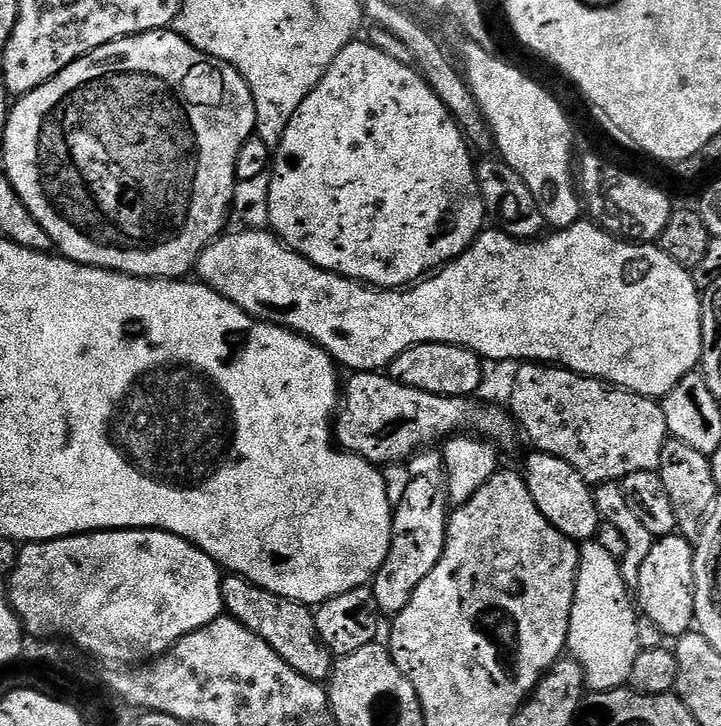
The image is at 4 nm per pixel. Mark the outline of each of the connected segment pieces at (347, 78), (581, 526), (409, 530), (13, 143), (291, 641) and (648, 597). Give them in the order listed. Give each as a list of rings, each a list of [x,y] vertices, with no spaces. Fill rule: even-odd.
[[[353,42],[340,51],[338,58],[334,58],[326,74],[318,82],[318,86],[314,86],[302,106],[298,106],[298,114],[290,118],[290,126],[286,126],[286,134],[282,134],[280,145],[274,150],[270,169],[269,225],[271,231],[293,252],[304,256],[322,270],[337,272],[339,276],[348,276],[351,280],[359,280],[361,284],[373,288],[399,290],[417,283],[425,274],[461,256],[485,227],[486,213],[480,184],[476,181],[476,164],[472,160],[470,145],[450,110],[442,106],[442,98],[438,98],[438,94],[430,90],[430,86],[415,67],[395,61],[369,42],[360,43]]]
[[[533,451],[532,457],[522,467],[523,475],[528,481],[530,498],[534,498],[534,506],[542,510],[542,514],[564,536],[577,542],[588,542],[600,529],[602,517],[596,508],[596,497],[593,489],[562,458],[554,458],[545,452]]]
[[[429,446],[414,453],[411,460],[407,461],[406,471],[408,473],[406,494],[395,504],[392,513],[392,545],[386,554],[386,562],[382,562],[382,566],[370,584],[381,613],[388,618],[395,618],[399,612],[406,610],[406,602],[410,602],[414,590],[418,590],[418,582],[422,582],[422,578],[426,578],[426,574],[430,574],[430,570],[434,570],[434,566],[438,564],[438,558],[442,556],[446,542],[446,530],[450,515],[448,471],[443,451]]]
[[[175,30],[144,32],[141,36],[126,36],[123,40],[115,40],[98,50],[94,50],[89,56],[84,56],[80,60],[75,60],[70,66],[66,66],[66,70],[62,70],[54,78],[50,78],[50,82],[46,82],[42,86],[38,86],[34,91],[27,92],[26,95],[19,97],[11,105],[8,113],[6,138],[2,142],[2,148],[4,148],[4,168],[2,168],[2,172],[14,186],[18,198],[22,198],[22,202],[26,202],[26,210],[30,210],[30,214],[34,214],[34,218],[38,218],[42,230],[46,230],[46,234],[50,234],[55,251],[63,256],[64,259],[73,260],[91,268],[105,268],[111,272],[125,272],[127,276],[146,276],[149,280],[159,280],[161,278],[179,280],[187,277],[195,269],[198,258],[206,245],[211,244],[217,236],[225,231],[224,223],[227,222],[228,216],[230,218],[232,195],[235,192],[237,183],[236,163],[238,162],[238,150],[242,150],[242,142],[249,140],[254,135],[255,130],[256,111],[254,110],[254,98],[250,94],[250,86],[246,86],[244,79],[231,66],[218,58],[207,56],[202,50],[198,50],[193,44],[183,40]]]
[[[235,574],[225,575],[220,581],[220,589],[225,613],[265,640],[274,654],[286,662],[286,666],[298,670],[298,674],[308,680],[327,681],[332,674],[334,657],[326,642],[322,642],[322,634],[318,634],[316,614],[309,605],[282,598],[257,584],[251,584],[244,576]]]
[[[673,534],[659,537],[653,543],[646,562],[642,562],[642,570],[638,574],[638,582],[634,585],[634,596],[638,601],[639,611],[658,630],[662,630],[665,638],[679,638],[693,631],[696,622],[694,610],[694,551],[693,541]]]

